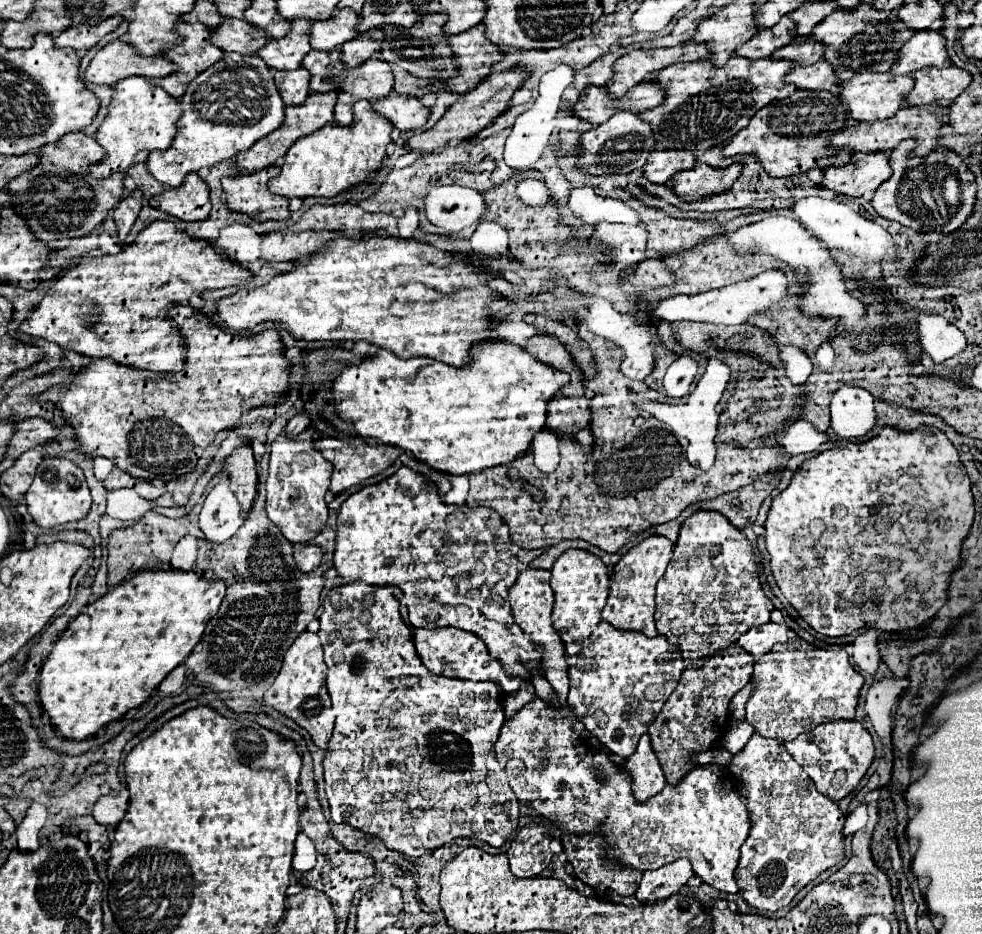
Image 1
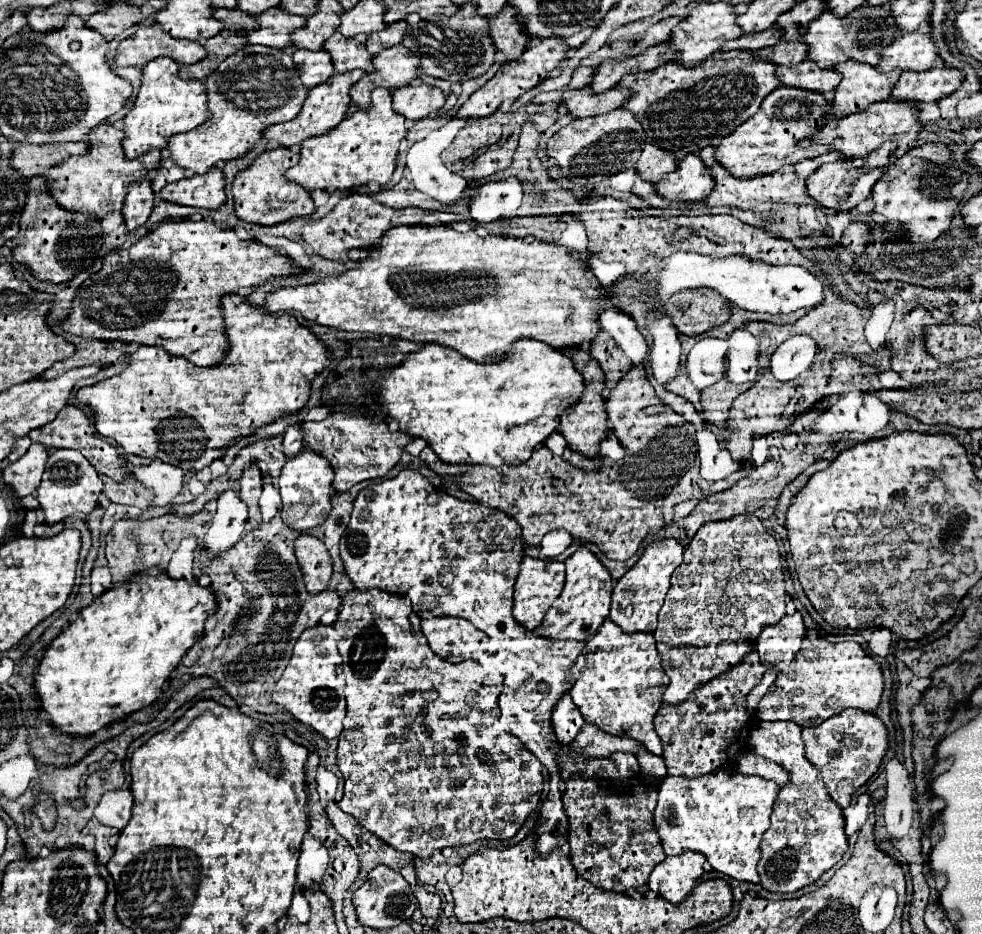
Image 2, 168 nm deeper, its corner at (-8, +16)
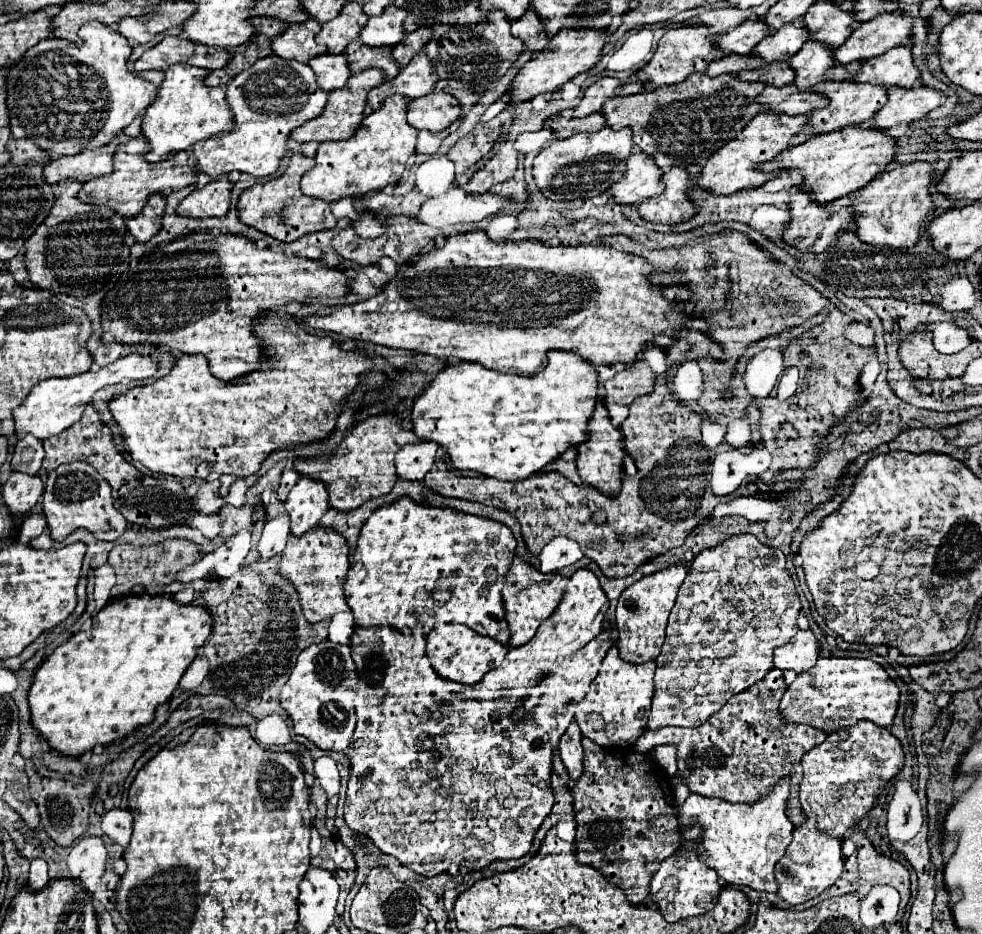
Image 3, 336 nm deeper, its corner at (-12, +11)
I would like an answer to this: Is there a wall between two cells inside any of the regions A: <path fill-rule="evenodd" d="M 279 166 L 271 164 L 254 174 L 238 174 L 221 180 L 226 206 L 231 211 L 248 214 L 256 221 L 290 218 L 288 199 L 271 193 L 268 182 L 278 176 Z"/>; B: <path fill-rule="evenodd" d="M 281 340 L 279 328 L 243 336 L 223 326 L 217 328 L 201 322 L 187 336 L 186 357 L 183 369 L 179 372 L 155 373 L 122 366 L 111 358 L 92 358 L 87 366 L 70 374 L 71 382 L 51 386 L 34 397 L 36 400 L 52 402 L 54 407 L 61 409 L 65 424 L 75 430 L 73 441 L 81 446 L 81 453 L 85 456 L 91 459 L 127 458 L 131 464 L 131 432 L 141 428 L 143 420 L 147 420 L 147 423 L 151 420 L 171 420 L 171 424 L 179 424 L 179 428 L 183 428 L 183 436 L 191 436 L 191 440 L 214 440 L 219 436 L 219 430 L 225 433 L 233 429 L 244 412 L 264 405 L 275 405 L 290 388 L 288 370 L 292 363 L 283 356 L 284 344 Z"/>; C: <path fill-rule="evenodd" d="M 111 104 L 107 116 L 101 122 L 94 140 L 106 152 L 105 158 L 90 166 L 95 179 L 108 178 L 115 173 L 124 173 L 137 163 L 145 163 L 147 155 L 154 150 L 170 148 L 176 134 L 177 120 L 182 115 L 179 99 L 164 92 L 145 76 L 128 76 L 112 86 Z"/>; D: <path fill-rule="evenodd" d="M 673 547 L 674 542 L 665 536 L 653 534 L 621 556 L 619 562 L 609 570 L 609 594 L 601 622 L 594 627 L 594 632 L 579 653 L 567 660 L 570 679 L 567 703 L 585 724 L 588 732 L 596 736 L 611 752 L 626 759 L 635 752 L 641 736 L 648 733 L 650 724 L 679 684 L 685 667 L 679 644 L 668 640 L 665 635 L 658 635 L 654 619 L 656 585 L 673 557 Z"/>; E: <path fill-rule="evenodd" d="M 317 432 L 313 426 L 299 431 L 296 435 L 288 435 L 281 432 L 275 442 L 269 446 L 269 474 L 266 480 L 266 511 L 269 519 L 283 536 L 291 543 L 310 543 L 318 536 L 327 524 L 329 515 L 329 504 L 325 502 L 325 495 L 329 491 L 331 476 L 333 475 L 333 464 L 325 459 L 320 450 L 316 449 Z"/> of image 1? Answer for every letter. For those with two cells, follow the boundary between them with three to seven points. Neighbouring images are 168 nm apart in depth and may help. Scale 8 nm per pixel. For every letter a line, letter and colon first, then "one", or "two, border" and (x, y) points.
A: one
B: one
C: one
D: two, border (602, 618), (605, 622), (620, 630), (637, 630), (645, 635), (657, 635)
E: one

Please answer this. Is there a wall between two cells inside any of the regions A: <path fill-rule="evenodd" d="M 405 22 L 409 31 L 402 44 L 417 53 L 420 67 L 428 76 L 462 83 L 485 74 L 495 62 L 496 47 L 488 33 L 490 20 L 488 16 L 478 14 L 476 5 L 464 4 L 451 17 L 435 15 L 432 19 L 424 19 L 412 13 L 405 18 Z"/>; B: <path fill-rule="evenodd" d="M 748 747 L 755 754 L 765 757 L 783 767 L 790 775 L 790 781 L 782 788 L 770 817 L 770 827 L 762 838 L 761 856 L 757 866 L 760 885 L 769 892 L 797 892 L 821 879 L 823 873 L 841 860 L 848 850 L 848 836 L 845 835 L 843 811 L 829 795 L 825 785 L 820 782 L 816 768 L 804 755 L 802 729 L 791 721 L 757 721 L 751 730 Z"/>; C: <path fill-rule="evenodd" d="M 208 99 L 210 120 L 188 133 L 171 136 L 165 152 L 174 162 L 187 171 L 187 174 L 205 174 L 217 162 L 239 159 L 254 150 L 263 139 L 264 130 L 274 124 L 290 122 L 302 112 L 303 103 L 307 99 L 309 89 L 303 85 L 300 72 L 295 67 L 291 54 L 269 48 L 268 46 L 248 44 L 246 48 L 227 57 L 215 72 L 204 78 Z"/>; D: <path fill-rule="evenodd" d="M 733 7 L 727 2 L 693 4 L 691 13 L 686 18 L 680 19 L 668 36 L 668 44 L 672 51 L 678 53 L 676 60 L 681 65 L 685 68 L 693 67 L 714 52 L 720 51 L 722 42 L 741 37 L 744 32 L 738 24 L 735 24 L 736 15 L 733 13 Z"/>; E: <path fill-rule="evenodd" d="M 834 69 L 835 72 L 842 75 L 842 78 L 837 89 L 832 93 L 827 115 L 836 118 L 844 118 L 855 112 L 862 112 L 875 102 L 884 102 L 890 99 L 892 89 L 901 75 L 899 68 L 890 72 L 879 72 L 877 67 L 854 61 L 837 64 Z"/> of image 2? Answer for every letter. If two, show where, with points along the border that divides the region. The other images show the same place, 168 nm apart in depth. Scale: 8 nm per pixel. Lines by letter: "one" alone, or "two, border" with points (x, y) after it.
A: one
B: one
C: one
D: one
E: one

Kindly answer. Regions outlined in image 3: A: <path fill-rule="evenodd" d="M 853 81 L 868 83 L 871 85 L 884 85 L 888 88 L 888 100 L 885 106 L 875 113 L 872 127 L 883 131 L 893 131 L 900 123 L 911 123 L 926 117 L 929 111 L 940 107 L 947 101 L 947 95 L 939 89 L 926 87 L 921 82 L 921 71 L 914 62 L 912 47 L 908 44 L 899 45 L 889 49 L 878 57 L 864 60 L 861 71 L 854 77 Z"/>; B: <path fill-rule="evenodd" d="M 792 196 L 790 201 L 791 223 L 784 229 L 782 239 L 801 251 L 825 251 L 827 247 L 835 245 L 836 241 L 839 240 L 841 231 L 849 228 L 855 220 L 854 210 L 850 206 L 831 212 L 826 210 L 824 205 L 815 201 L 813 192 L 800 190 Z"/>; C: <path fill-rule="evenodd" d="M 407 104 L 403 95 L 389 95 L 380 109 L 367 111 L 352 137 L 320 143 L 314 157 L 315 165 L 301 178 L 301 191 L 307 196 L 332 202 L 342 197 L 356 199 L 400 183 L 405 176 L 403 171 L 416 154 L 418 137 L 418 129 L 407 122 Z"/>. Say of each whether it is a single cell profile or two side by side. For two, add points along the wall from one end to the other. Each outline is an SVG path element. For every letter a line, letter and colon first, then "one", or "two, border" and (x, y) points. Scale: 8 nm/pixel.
A: two, border (921, 84), (909, 87), (892, 84), (887, 87)
B: one
C: one

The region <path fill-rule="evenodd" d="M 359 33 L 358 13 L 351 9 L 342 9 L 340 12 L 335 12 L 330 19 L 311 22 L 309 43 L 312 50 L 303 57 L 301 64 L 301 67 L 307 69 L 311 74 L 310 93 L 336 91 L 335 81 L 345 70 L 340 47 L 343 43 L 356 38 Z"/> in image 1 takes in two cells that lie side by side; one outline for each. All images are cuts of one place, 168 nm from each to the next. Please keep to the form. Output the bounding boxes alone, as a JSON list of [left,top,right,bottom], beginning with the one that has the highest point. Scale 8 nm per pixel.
[[309,9,359,52],[301,47,345,93]]

